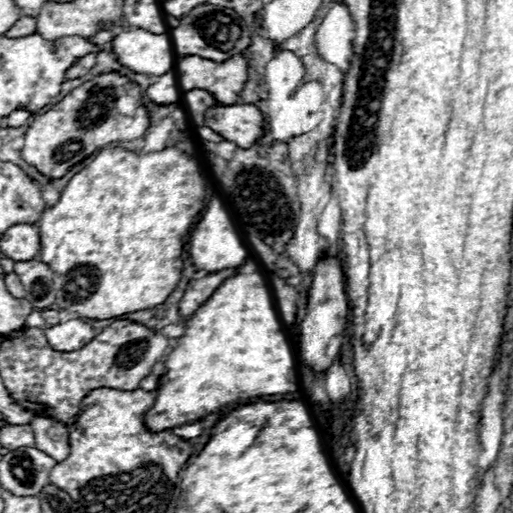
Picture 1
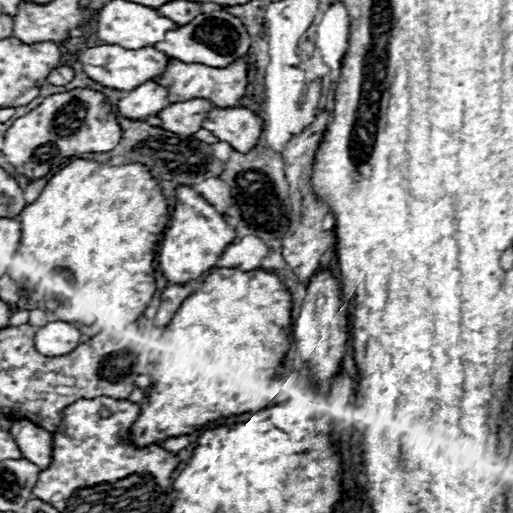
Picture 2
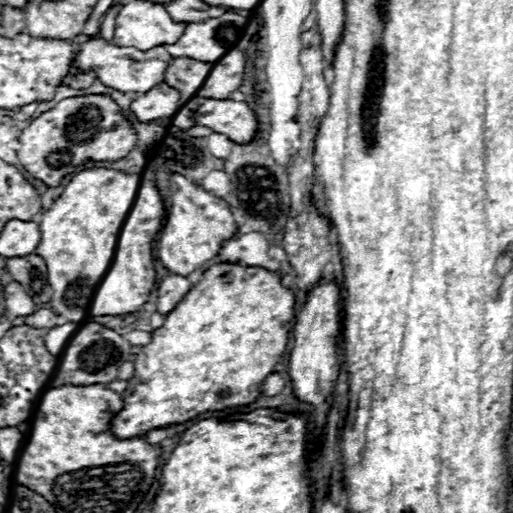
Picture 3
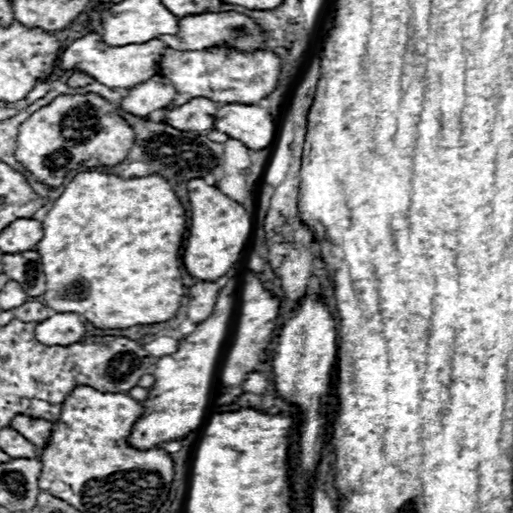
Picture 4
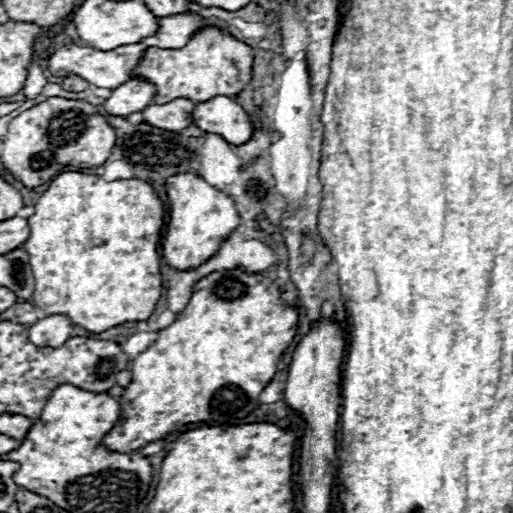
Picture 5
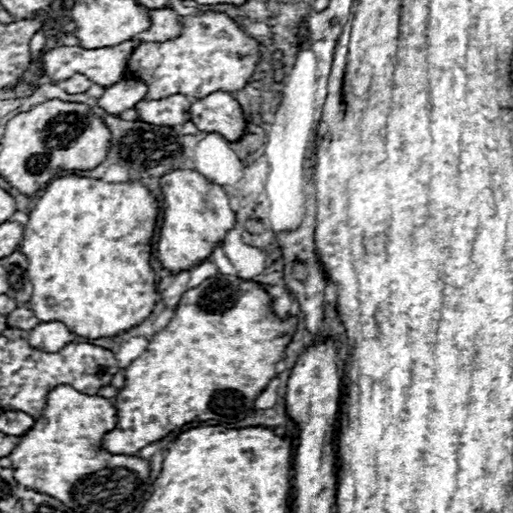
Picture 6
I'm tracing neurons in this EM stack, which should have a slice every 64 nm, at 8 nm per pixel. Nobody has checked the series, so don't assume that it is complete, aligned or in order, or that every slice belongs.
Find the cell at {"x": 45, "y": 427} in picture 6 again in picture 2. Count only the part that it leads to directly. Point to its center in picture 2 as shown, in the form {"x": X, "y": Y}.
{"x": 105, "y": 487}

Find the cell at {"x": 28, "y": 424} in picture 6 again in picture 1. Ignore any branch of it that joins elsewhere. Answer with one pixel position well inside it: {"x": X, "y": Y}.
{"x": 52, "y": 437}

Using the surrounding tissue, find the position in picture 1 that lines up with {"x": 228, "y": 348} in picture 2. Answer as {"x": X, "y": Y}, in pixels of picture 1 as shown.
{"x": 258, "y": 335}

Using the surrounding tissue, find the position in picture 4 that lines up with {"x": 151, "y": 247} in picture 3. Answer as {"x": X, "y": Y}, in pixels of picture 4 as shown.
{"x": 179, "y": 257}

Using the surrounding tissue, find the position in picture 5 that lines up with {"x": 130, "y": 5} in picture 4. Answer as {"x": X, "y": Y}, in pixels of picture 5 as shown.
{"x": 123, "y": 7}

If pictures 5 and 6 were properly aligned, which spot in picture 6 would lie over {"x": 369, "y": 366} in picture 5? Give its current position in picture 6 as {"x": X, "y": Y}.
{"x": 370, "y": 367}

